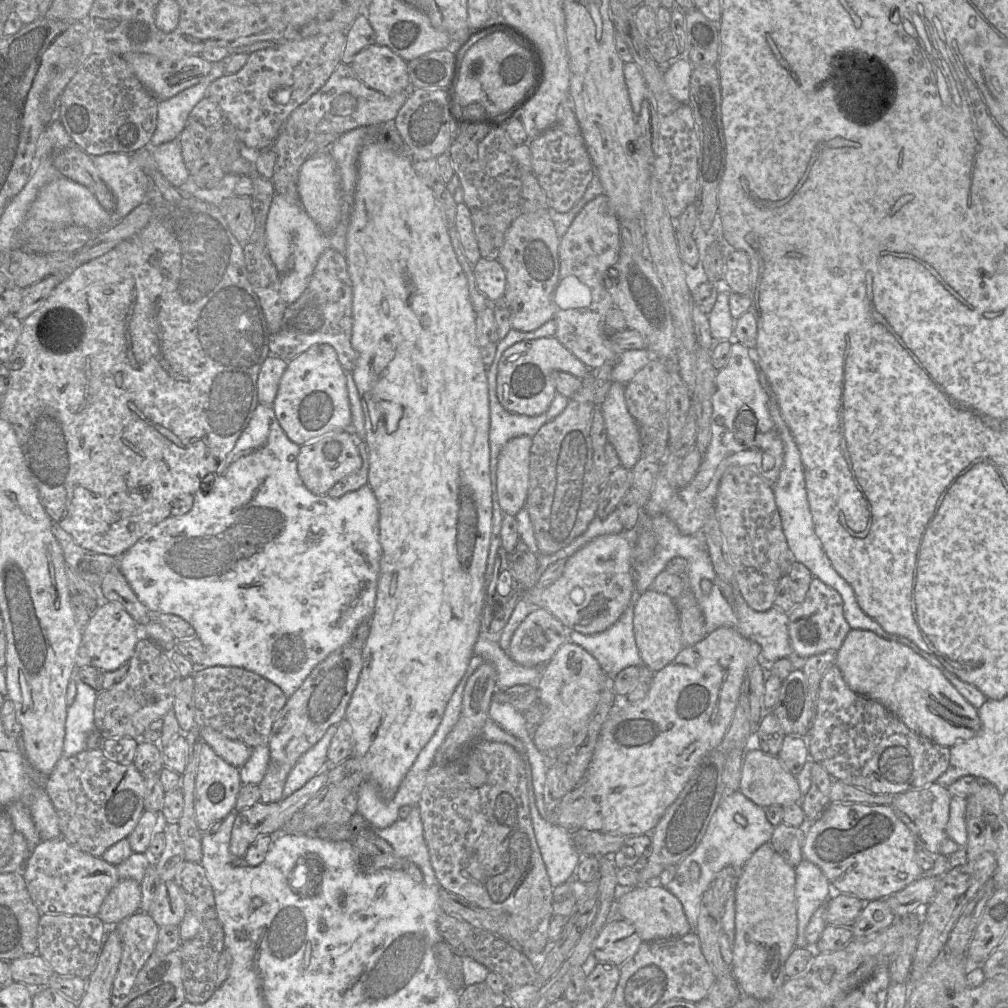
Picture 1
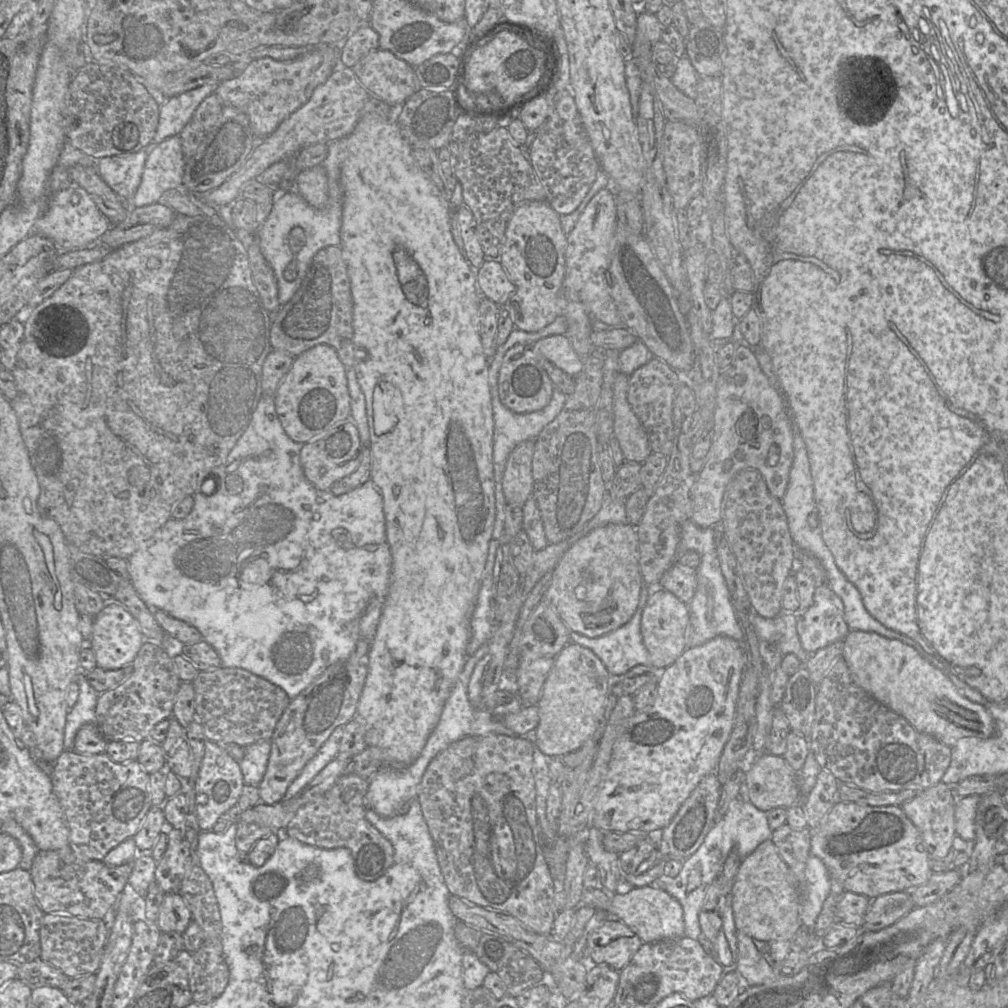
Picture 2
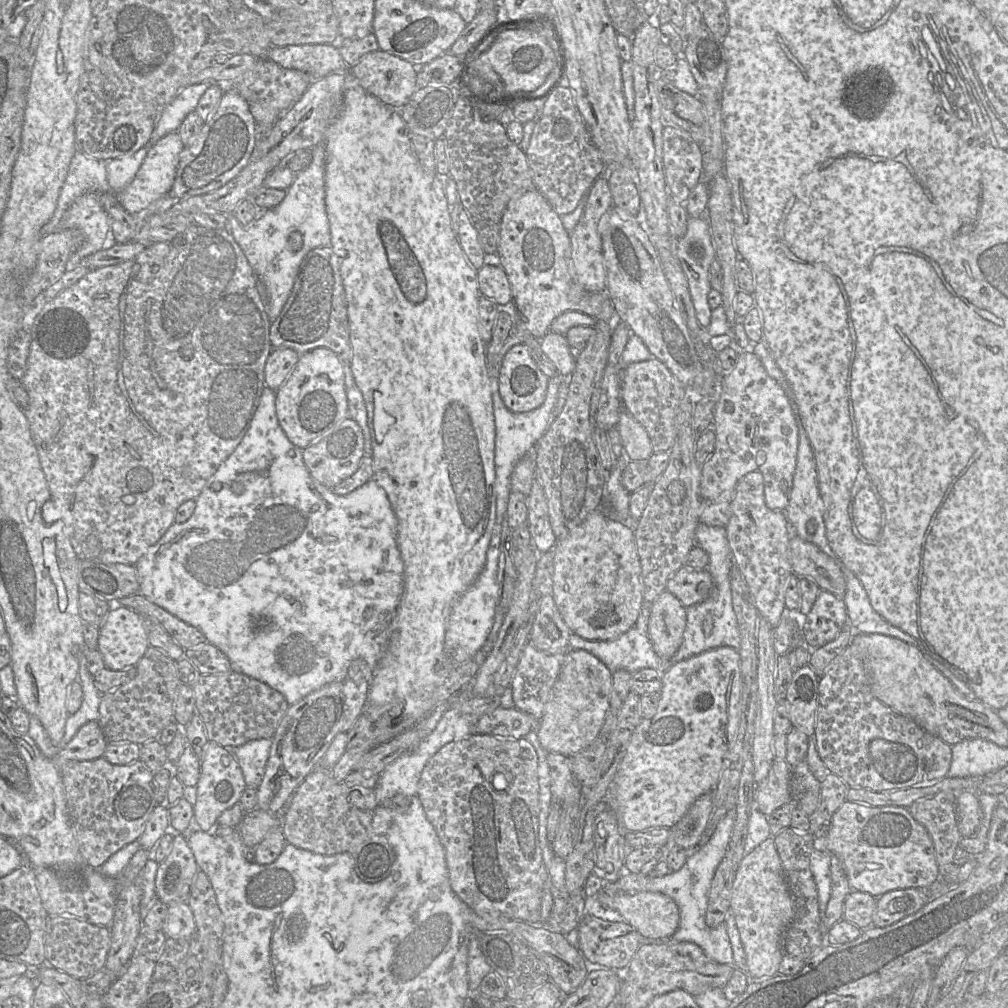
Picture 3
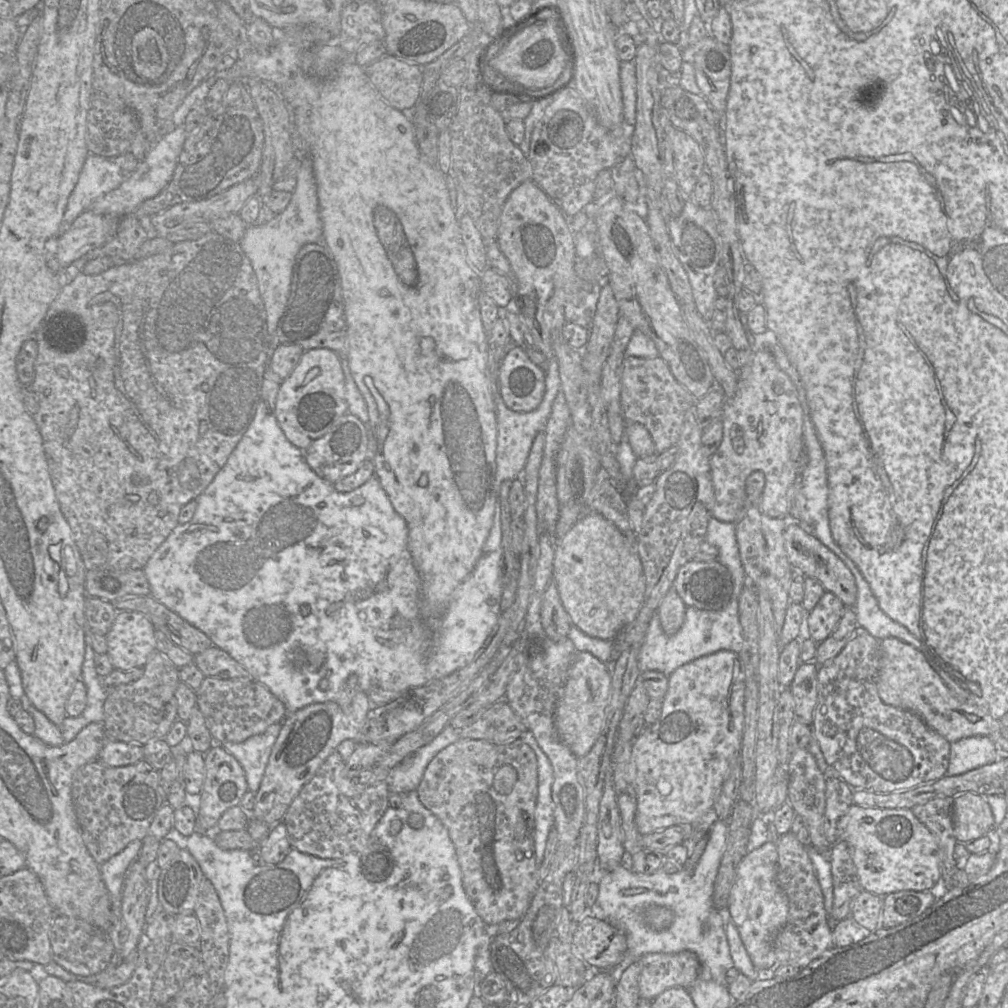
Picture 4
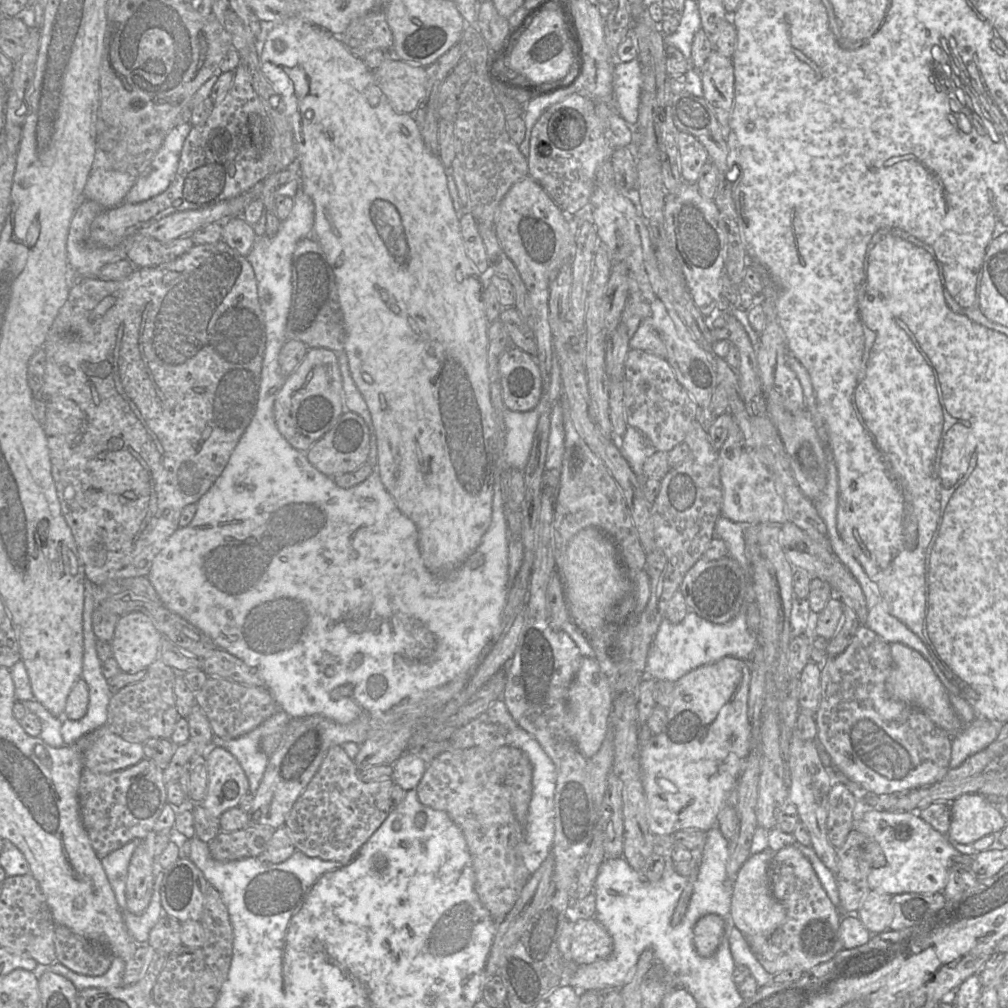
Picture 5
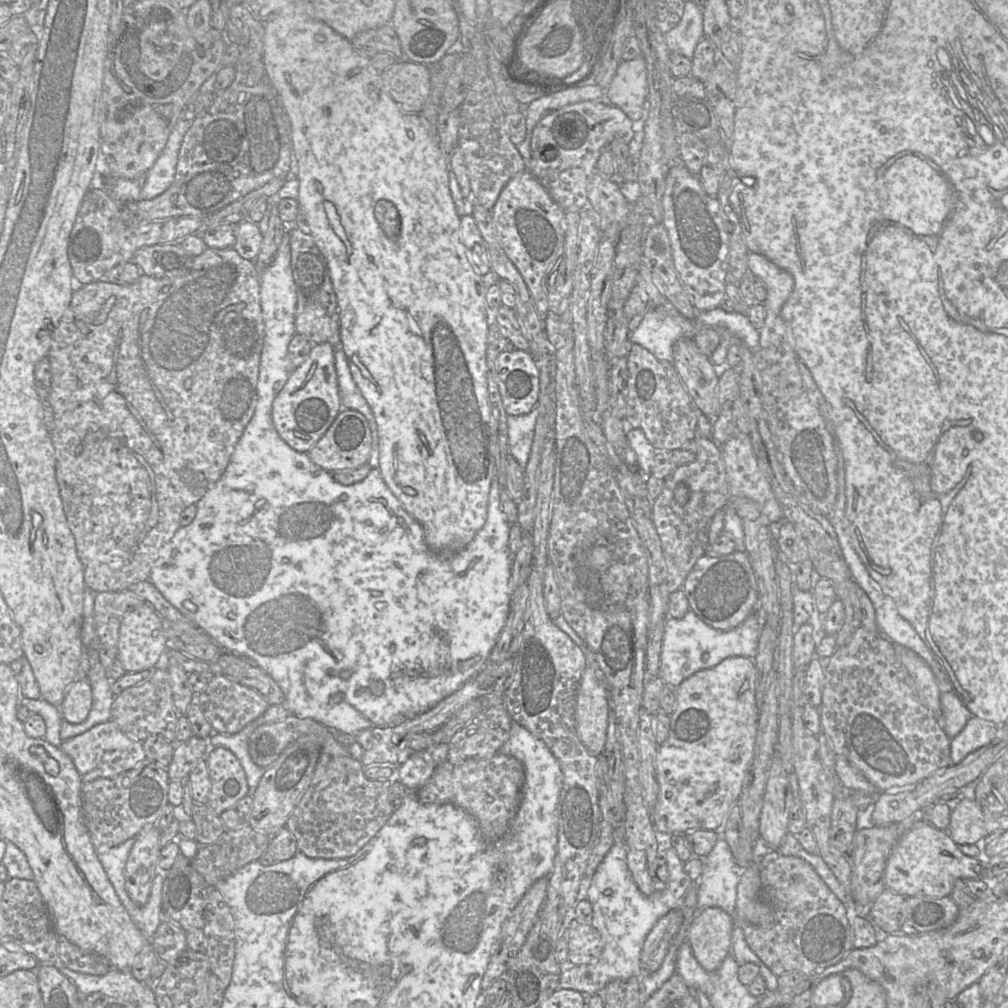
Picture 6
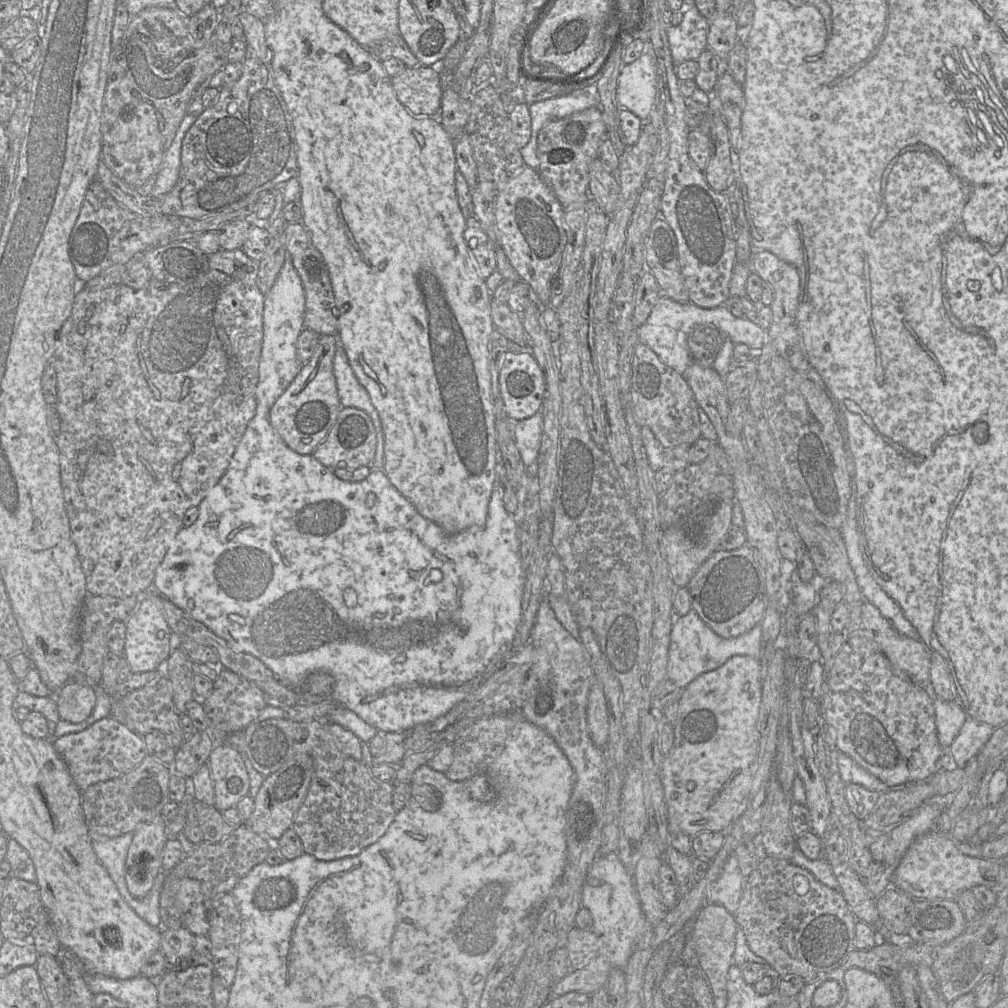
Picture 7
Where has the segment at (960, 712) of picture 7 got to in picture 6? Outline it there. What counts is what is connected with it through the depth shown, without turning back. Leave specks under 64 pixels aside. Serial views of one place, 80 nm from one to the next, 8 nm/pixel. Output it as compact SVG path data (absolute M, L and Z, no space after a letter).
M941 690L941 727L952 739L965 727L967 721L973 716L955 691Z

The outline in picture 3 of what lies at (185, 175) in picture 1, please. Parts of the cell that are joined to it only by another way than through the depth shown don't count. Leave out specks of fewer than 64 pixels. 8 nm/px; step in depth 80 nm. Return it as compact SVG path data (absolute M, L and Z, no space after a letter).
M178 131L167 134L152 146L132 182L116 193L119 203L128 213L134 215L146 209L169 192L175 181L179 156L183 149L184 144Z

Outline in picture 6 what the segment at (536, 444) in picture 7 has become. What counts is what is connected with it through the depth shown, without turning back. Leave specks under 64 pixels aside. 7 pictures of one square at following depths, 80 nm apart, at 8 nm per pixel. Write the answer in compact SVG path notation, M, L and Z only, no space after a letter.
M537 407L525 415L507 415L509 453L522 469L526 468L530 457L539 415L540 412Z

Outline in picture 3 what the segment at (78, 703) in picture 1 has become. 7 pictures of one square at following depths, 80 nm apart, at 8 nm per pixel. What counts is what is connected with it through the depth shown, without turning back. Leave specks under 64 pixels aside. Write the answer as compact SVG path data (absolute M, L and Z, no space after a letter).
M85 654L81 655L78 680L82 685L82 704L74 714L68 714L60 747L68 744L81 726L90 721L97 721L99 718L99 705L102 694L94 685L93 675L90 674L86 666Z

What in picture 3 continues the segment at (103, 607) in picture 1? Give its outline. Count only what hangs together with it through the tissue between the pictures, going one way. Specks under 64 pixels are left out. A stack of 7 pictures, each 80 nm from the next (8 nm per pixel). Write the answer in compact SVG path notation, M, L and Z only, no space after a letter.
M124 606L110 609L99 627L97 647L106 668L136 667L149 646L143 616Z

